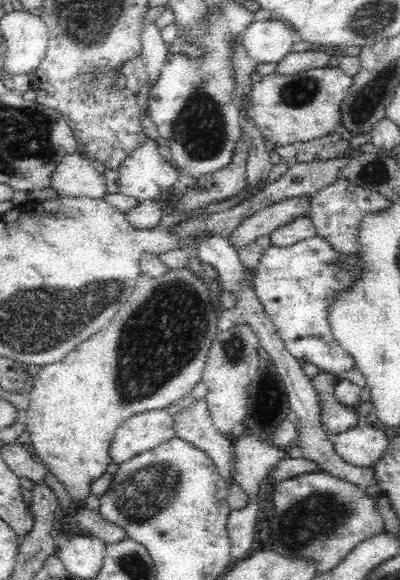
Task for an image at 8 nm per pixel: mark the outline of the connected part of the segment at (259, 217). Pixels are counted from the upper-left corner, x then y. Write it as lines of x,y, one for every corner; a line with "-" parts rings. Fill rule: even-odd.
289,197
288,199
277,201
267,208
256,212
239,222
226,240
234,249
233,251
247,248
249,244
261,237
268,237
272,231
277,230
281,225
292,220
307,217
310,211
310,197

